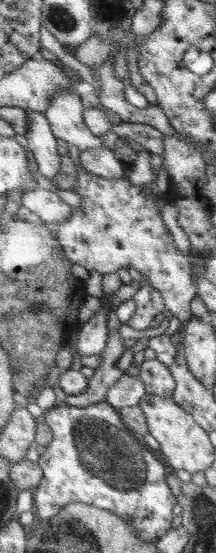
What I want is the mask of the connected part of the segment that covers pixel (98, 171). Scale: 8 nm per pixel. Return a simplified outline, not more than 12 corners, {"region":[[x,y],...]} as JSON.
{"region":[[110,148],[88,149],[80,163],[92,174],[124,178],[127,166]]}

